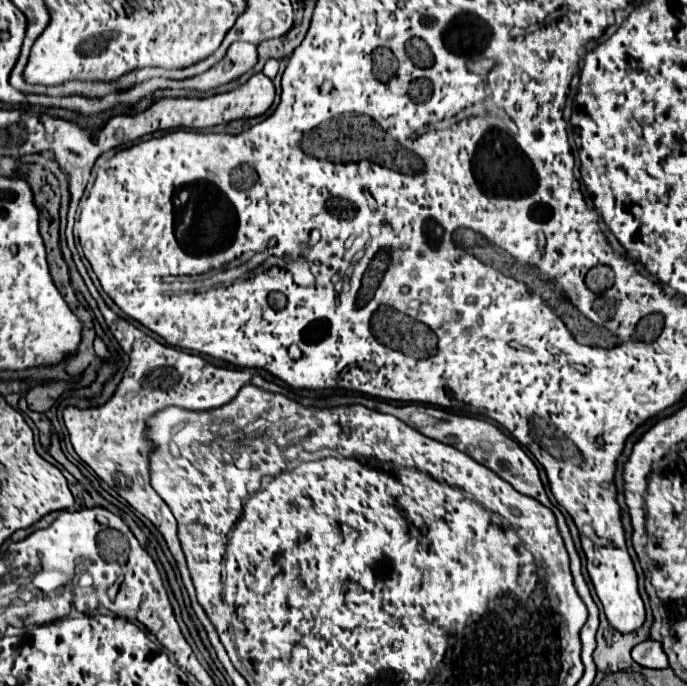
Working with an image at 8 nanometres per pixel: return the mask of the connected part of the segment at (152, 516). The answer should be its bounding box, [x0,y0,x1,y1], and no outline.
[64,309,260,611]

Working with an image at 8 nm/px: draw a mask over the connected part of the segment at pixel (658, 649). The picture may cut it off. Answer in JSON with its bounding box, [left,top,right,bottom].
[632,639,668,669]

